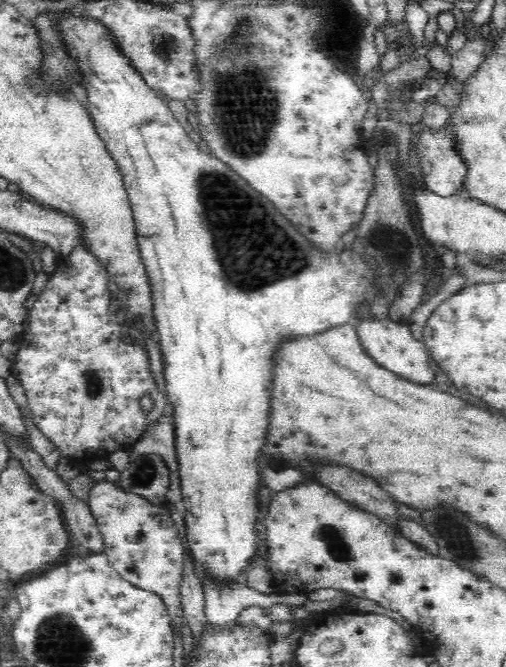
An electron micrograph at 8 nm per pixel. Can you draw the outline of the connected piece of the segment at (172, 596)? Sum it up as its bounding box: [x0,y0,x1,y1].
[87,482,183,627]

